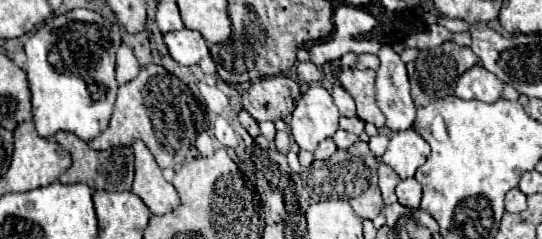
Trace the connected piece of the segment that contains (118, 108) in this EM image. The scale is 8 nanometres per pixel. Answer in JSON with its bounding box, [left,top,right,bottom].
[89,65,197,169]

